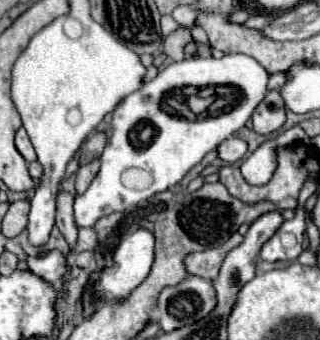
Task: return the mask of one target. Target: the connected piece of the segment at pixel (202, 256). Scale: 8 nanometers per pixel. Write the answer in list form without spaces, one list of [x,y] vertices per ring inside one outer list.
[[[235,232],[223,246],[219,248],[211,248],[211,250],[203,250],[203,252],[195,252],[189,254],[185,258],[187,264],[187,272],[207,278],[207,280],[215,280],[219,274],[219,268],[223,264],[223,258],[227,256],[227,252],[231,252],[235,246],[239,246],[243,242],[243,236],[239,236],[239,232]]]

